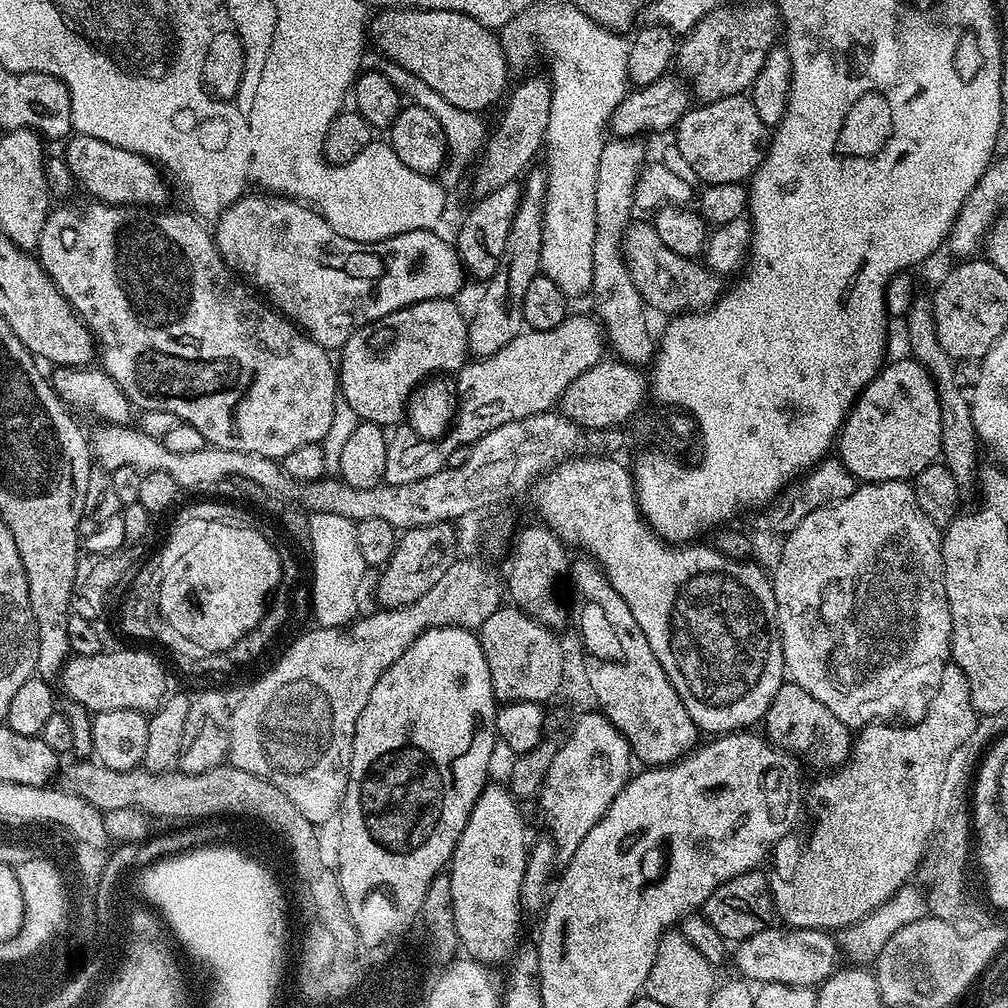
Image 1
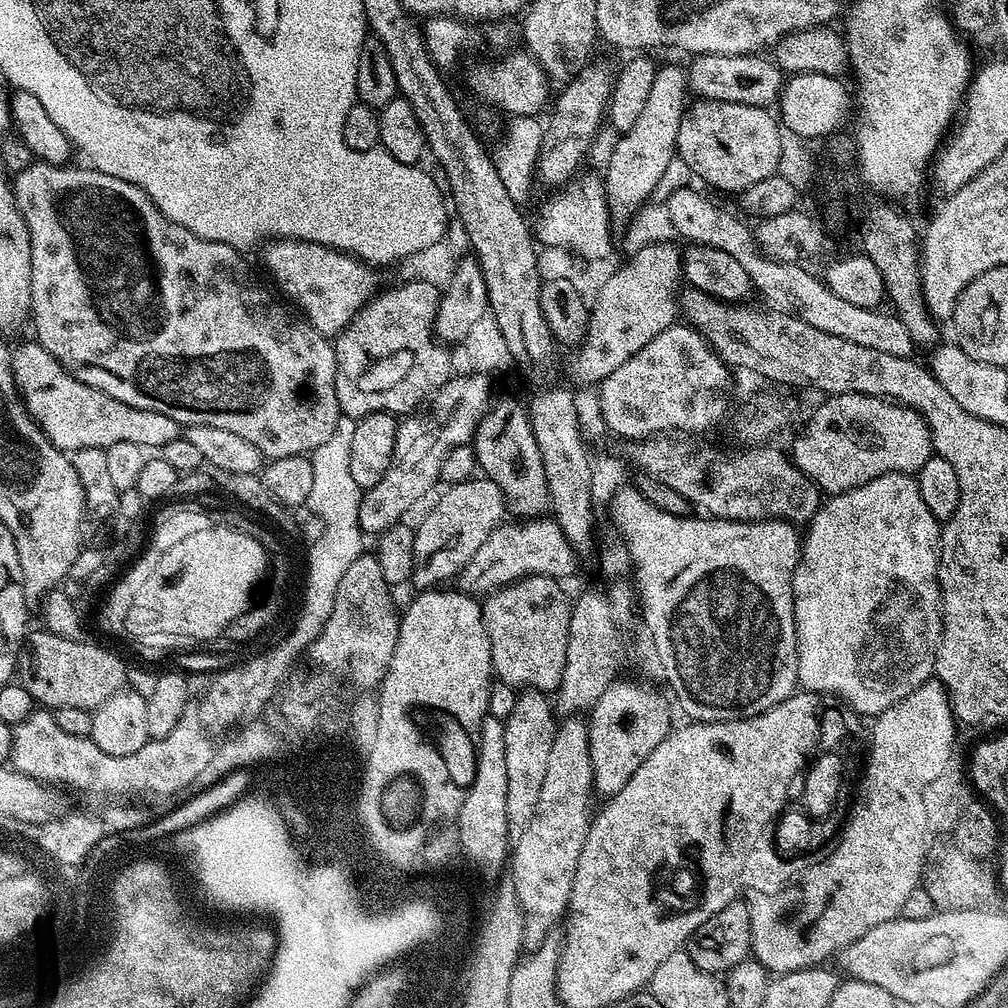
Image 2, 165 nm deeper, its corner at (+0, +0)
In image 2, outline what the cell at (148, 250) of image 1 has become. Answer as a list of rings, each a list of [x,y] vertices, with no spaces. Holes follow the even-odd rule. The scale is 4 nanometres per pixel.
[[[33,162],[15,173],[11,181],[16,205],[30,230],[30,324],[36,327],[35,343],[54,354],[54,358],[58,358],[60,365],[67,368],[71,376],[78,378],[78,382],[94,386],[94,390],[102,390],[102,394],[110,394],[110,398],[118,398],[118,402],[126,402],[126,406],[166,414],[166,418],[174,418],[174,422],[181,426],[201,424],[230,430],[250,442],[268,460],[310,454],[322,446],[322,442],[330,438],[334,426],[338,426],[338,418],[342,414],[336,393],[336,350],[333,341],[297,315],[291,307],[283,308],[278,301],[272,300],[270,293],[263,292],[256,285],[247,262],[240,257],[243,256],[241,249],[198,238],[198,234],[186,230],[186,226],[171,224],[141,188],[122,178],[97,172],[91,166],[72,167],[68,164]]]

